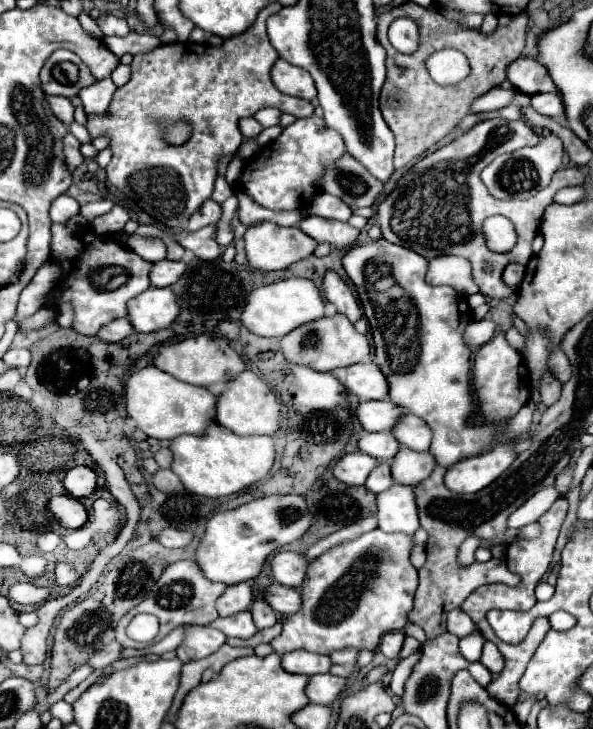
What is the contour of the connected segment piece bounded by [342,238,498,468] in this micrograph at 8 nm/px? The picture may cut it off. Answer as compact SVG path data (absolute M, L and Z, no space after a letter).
M384 238L374 240L374 242L366 242L366 244L354 244L354 246L344 254L344 258L342 258L342 268L346 270L348 278L352 280L354 288L356 288L356 292L358 292L358 298L360 298L360 302L362 302L364 314L366 314L366 318L368 318L368 324L370 324L370 328L372 328L372 338L374 338L374 342L376 342L376 344L374 344L374 346L376 346L376 364L380 366L380 370L384 370L384 376L388 378L388 384L392 386L392 390L390 390L390 400L396 402L396 404L400 404L400 406L404 406L404 408L408 408L412 414L420 416L420 418L432 428L434 438L432 438L430 454L436 458L436 462L438 462L440 466L444 466L444 468L450 468L450 466L456 464L458 460L464 460L464 458L468 458L468 456L478 456L480 452L488 450L490 444L492 444L492 440L496 440L496 432L498 432L496 426L494 426L494 424L482 424L482 422L476 422L476 424L474 424L474 420L472 420L472 422L468 420L470 414L474 414L476 404L474 404L474 400L472 400L472 390L470 390L470 368L472 368L472 364L470 364L470 348L468 348L468 346L464 344L464 340L462 340L464 326L466 326L468 320L470 320L468 314L472 314L470 308L468 308L468 304L466 304L466 298L464 298L462 294L458 294L456 290L452 290L450 286L430 286L430 284L424 280L426 270L428 270L428 260L426 260L424 256L420 256L420 254L416 254L416 252L404 248L404 246L396 246L396 244L392 244L392 242L384 240Z

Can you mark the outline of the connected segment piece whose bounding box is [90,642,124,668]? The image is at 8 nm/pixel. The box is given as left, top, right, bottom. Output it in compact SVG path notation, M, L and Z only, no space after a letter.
M112 642L110 646L106 646L104 650L100 650L100 654L96 654L94 658L92 658L92 666L94 668L106 668L106 666L110 666L110 664L114 664L116 660L122 660L124 656L122 656L122 646L118 644L118 642Z

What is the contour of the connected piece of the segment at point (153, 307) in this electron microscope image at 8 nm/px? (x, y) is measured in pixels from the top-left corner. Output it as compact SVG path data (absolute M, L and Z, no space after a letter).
M148 288L128 302L128 318L136 332L156 332L170 328L178 318L180 306L170 288Z

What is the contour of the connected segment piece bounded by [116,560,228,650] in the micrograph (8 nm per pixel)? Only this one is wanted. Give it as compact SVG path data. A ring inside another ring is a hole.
M182 560L176 562L174 566L168 566L168 570L164 570L164 574L160 576L160 580L156 582L156 586L144 596L144 600L140 602L140 606L132 608L128 616L124 616L120 620L120 624L116 626L116 640L124 646L124 648L138 648L144 650L150 644L160 642L170 630L174 630L180 624L210 624L212 620L216 620L216 600L222 596L222 592L228 588L228 584L222 582L212 582L208 578L204 578L204 572L200 570L200 566L196 564L196 560ZM140 612L150 612L160 620L160 632L158 636L150 642L150 644L142 644L136 640L130 640L126 636L126 626L128 622L140 614Z

